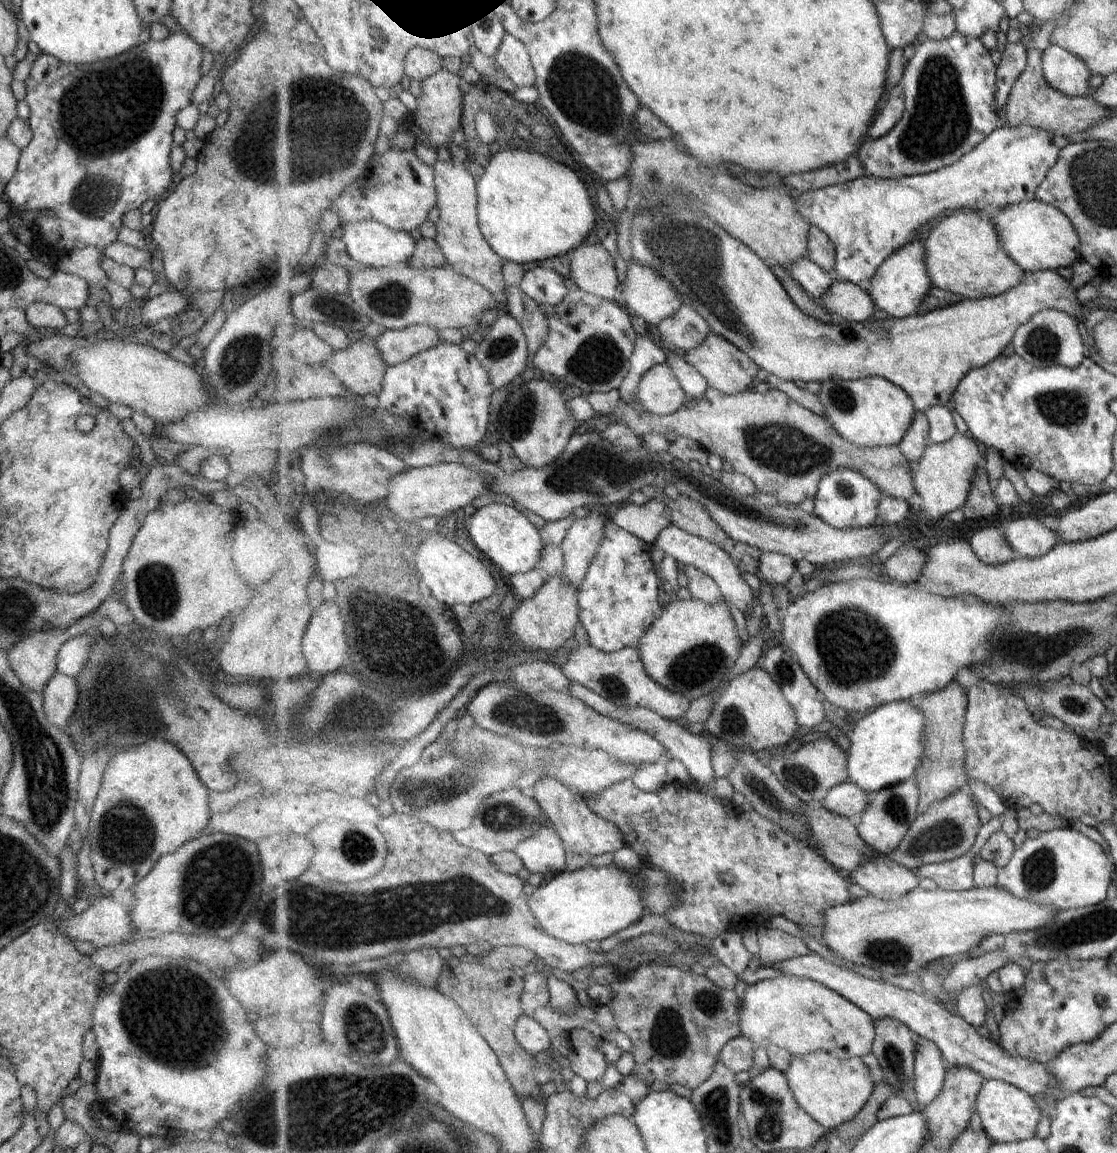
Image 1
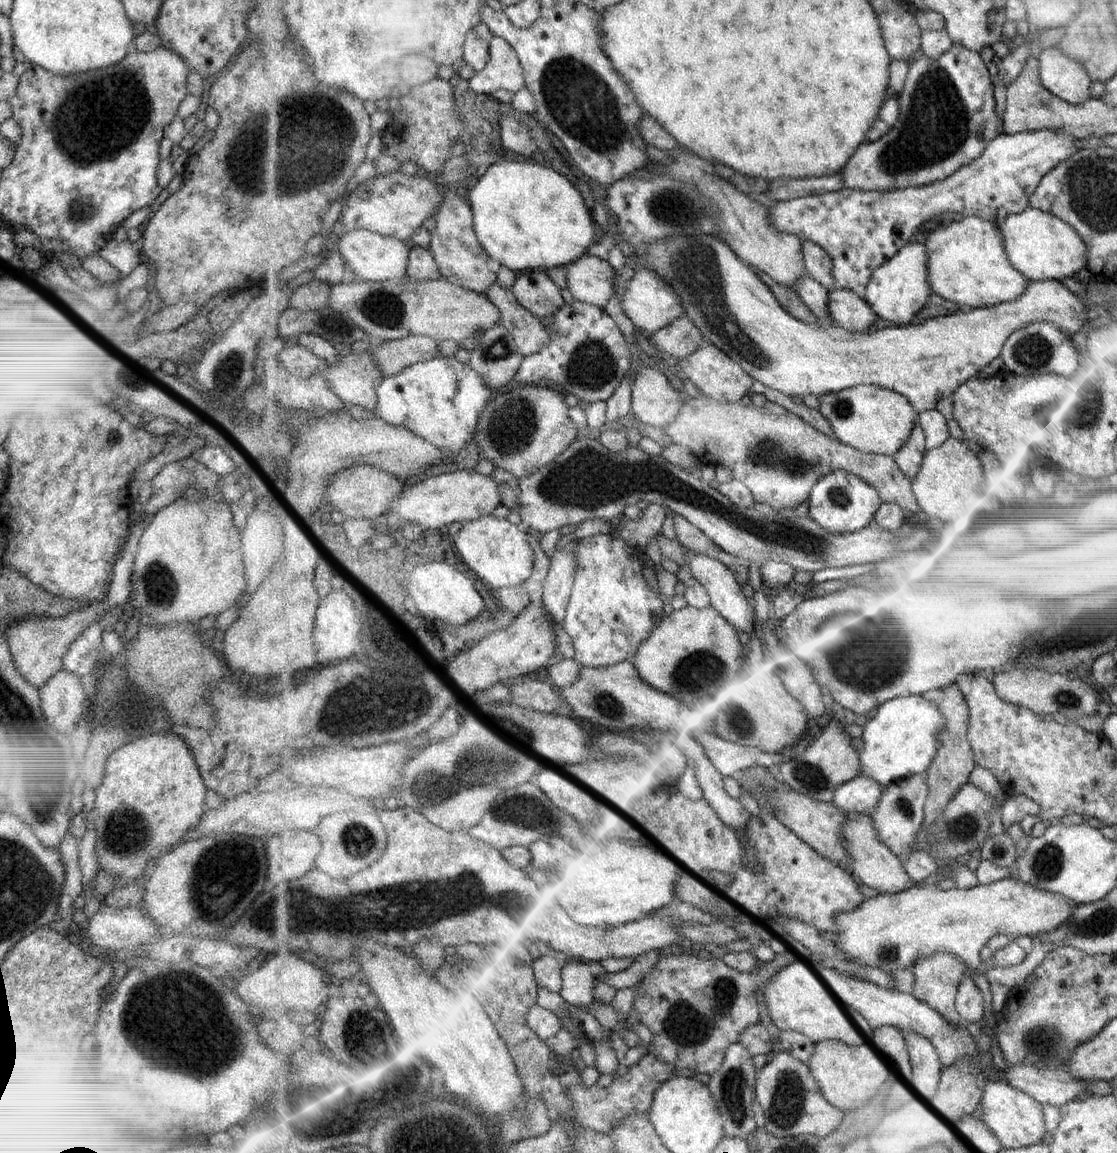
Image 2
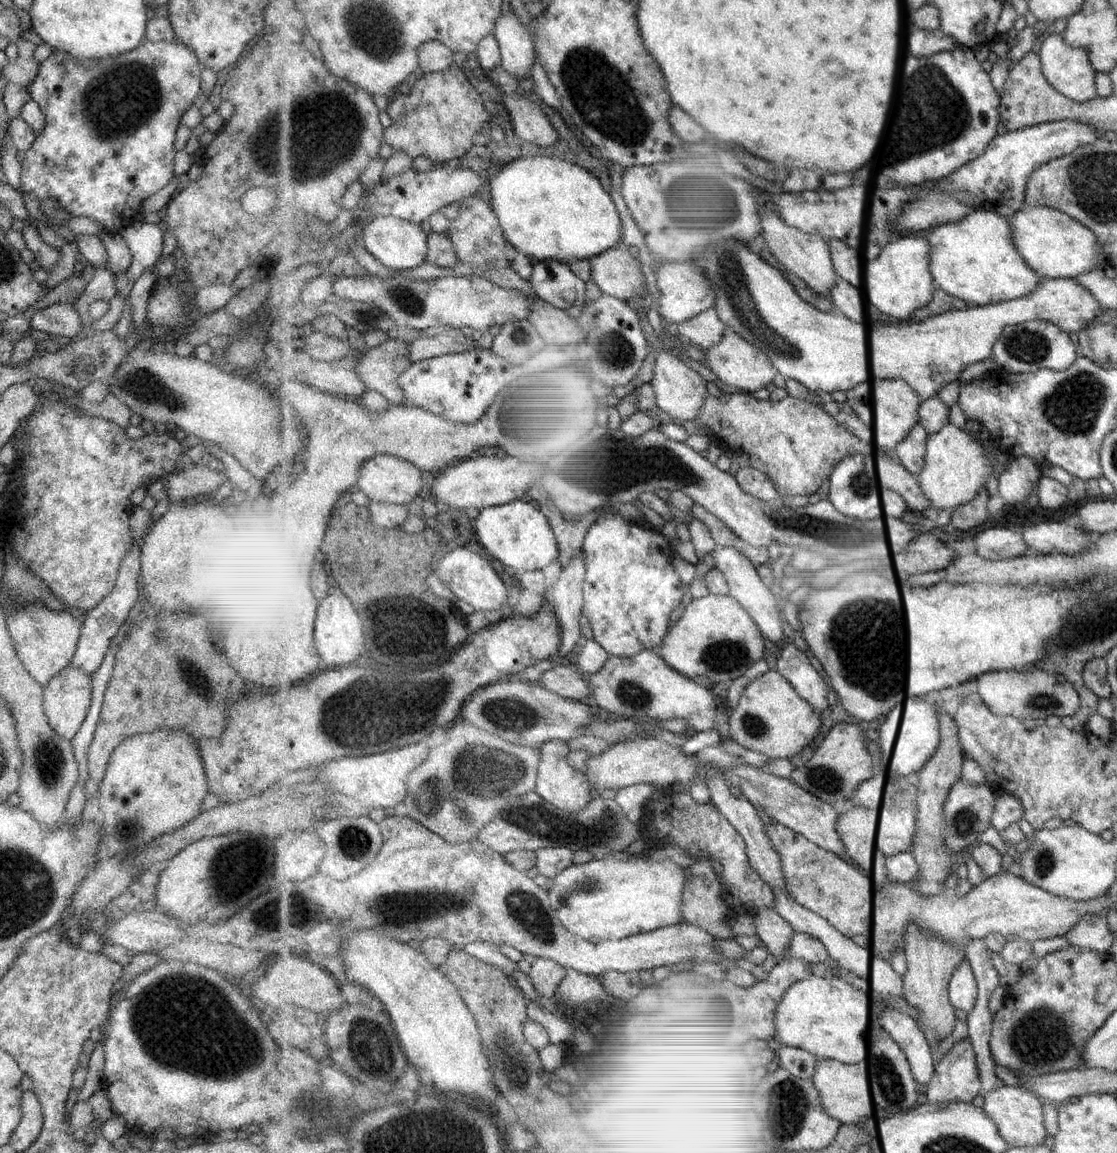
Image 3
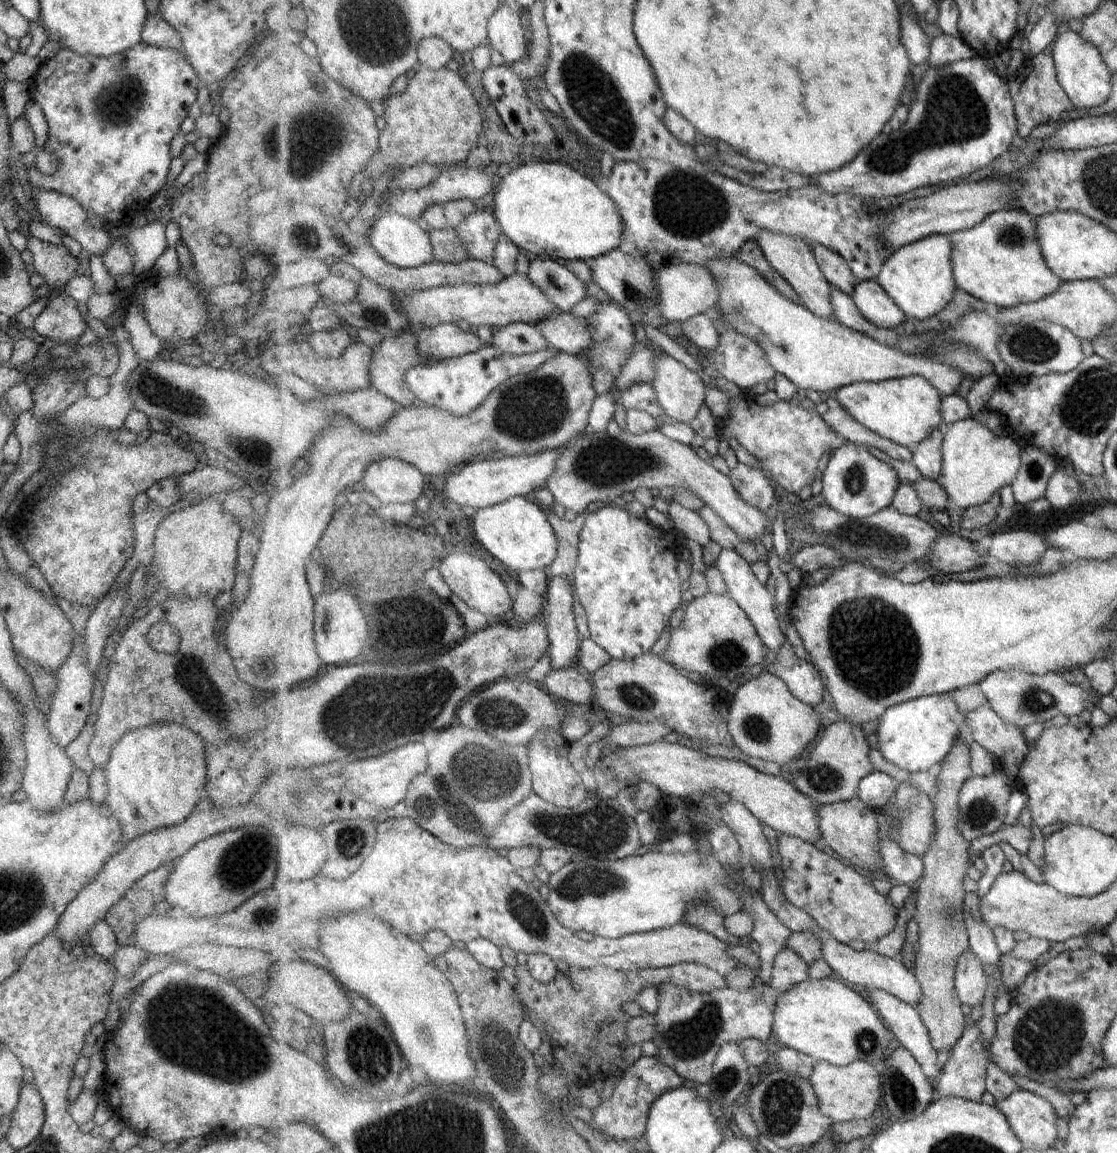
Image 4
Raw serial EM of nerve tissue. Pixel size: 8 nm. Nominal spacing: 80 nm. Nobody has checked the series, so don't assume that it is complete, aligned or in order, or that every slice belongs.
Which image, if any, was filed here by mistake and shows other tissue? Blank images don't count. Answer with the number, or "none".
none

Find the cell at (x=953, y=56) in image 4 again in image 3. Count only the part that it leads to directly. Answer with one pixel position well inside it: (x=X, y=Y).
(x=924, y=43)

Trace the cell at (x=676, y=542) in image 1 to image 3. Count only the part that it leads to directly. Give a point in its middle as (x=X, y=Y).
(x=756, y=597)

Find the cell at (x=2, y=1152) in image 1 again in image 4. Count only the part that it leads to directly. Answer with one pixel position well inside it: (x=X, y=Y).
(x=28, y=1117)

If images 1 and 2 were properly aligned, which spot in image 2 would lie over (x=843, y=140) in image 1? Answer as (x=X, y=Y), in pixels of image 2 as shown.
(x=836, y=147)

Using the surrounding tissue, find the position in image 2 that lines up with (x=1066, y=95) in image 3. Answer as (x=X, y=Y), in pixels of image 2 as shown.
(x=1068, y=101)

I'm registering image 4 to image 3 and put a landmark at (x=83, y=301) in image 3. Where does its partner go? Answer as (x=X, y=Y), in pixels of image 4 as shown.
(x=82, y=301)

